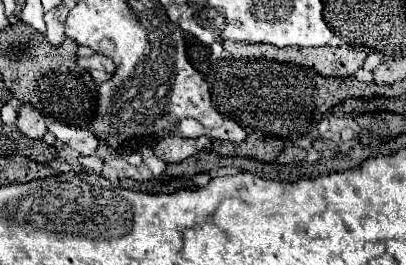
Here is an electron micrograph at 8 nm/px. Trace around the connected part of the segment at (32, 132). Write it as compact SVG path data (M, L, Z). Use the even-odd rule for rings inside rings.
M23 105L19 109L19 117L17 117L17 129L21 133L25 133L29 139L43 139L45 133L47 133L47 125L45 125L45 117L29 107L29 105Z

